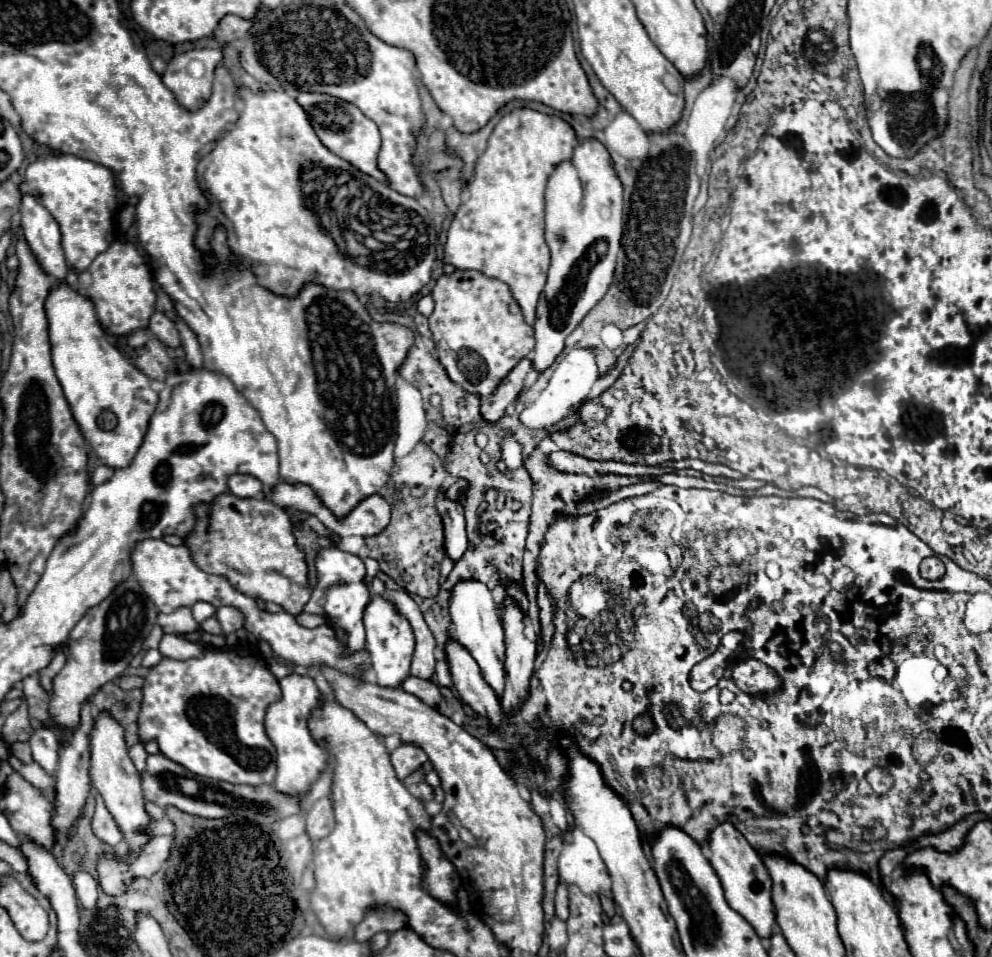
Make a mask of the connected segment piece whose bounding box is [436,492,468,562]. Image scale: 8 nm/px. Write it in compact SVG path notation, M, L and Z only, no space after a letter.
M444 492L438 494L436 498L436 508L444 520L444 546L446 546L446 556L452 562L458 562L462 554L468 548L468 538L466 538L466 522L464 522L464 510L460 504L450 502L444 498Z

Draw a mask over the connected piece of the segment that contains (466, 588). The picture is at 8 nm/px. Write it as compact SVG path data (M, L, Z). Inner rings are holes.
M468 580L460 582L452 590L450 600L450 618L452 618L452 638L460 642L472 658L478 662L484 680L490 684L490 688L496 694L504 692L504 660L506 660L506 642L504 642L504 630L502 630L502 618L498 618L498 604L492 598L492 592L486 588L486 584Z

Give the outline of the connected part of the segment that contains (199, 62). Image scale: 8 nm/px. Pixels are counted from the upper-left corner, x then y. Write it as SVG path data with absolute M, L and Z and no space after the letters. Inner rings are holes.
M204 48L178 54L168 62L166 72L162 74L162 82L170 92L174 92L176 100L184 108L196 110L210 98L214 68L220 62L220 50Z

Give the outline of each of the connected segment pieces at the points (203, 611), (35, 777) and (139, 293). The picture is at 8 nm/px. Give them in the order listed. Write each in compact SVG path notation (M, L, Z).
M198 602L198 604L192 606L192 614L194 614L194 620L196 620L198 624L202 624L206 618L210 618L210 616L216 614L216 606L206 604L206 602Z
M10 756L10 764L16 772L22 774L22 778L26 778L32 786L36 786L38 790L42 790L48 796L54 796L54 776L48 776L36 762L24 764L18 758Z
M114 240L106 252L98 254L88 270L78 274L78 290L92 298L102 326L114 336L132 336L136 330L148 328L156 306L156 292L150 268L132 242Z

